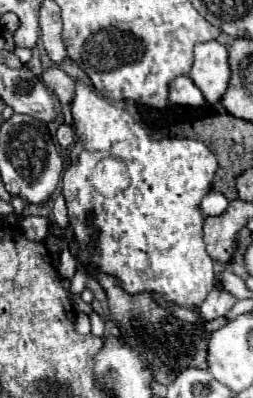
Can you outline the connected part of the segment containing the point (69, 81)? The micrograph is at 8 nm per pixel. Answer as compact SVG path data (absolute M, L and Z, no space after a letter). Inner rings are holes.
M48 68L42 72L42 82L58 96L58 100L62 104L72 102L74 98L74 78L70 78L66 72L62 72L60 68Z

